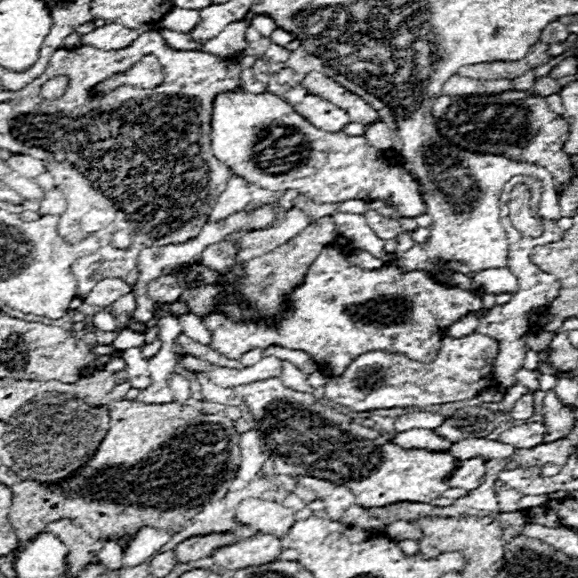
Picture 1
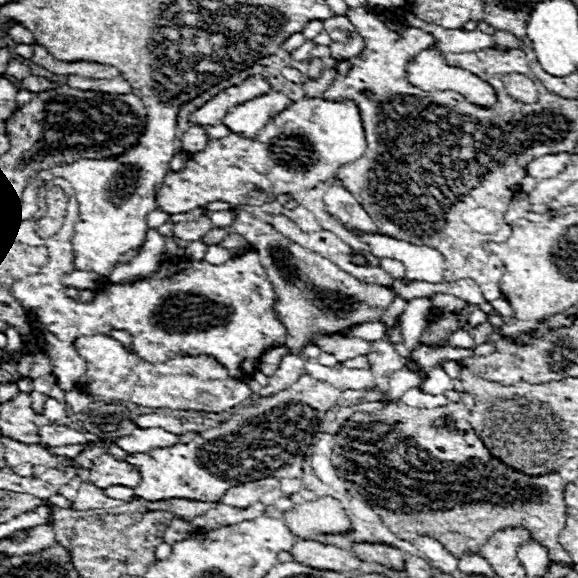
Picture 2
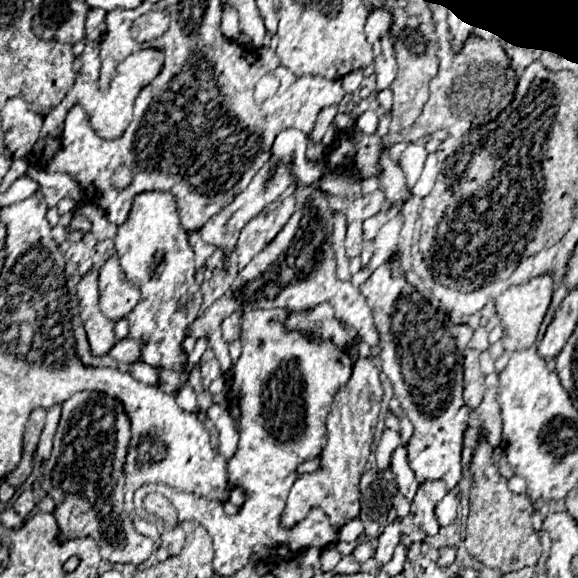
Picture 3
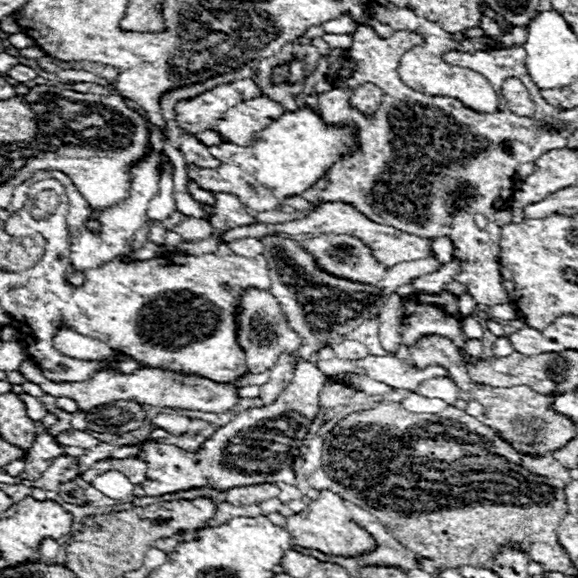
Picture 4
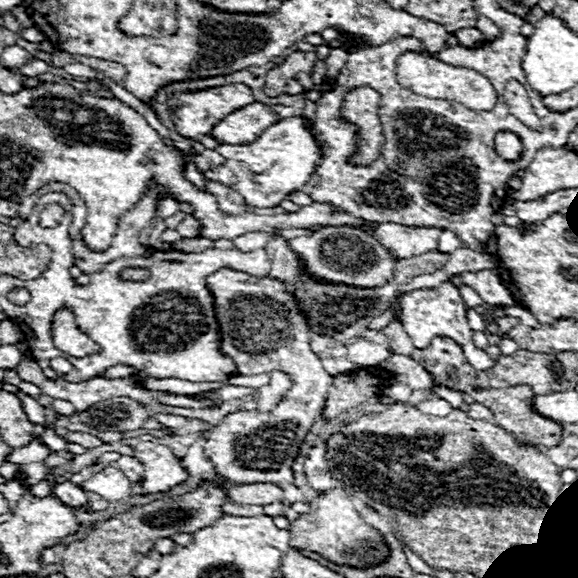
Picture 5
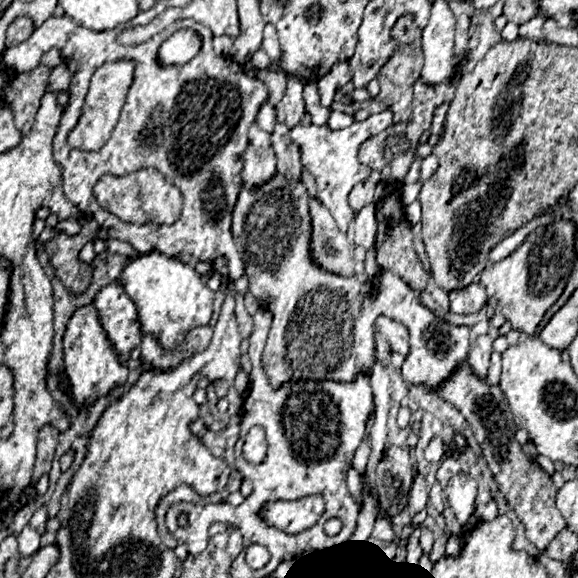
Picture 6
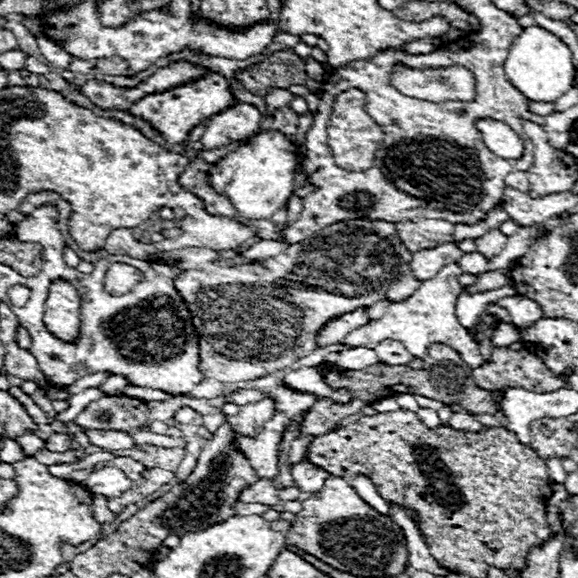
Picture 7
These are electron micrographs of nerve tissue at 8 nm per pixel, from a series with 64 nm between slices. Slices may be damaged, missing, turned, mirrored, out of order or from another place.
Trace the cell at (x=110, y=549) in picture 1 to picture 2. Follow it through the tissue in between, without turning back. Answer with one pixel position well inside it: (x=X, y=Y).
(x=469, y=564)

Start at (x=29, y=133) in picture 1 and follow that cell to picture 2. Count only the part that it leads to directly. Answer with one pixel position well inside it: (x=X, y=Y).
(x=481, y=155)

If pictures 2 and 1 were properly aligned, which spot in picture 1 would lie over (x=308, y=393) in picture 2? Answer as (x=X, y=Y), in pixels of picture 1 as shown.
(x=269, y=393)

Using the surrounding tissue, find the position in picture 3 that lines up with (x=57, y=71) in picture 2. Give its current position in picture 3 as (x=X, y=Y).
(x=31, y=468)

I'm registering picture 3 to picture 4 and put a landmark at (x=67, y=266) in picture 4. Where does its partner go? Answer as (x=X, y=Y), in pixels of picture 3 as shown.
(x=218, y=504)

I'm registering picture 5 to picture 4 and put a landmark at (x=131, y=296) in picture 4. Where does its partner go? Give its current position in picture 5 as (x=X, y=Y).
(x=131, y=297)

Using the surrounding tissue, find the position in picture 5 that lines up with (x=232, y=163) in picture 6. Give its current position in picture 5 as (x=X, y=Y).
(x=405, y=211)

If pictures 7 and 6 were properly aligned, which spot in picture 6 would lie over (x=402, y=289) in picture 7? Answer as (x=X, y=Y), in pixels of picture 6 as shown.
(x=305, y=179)

